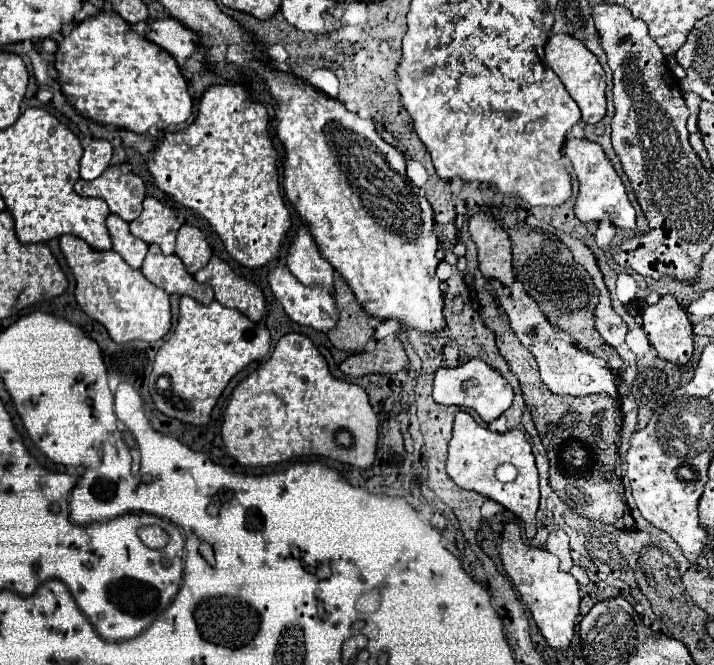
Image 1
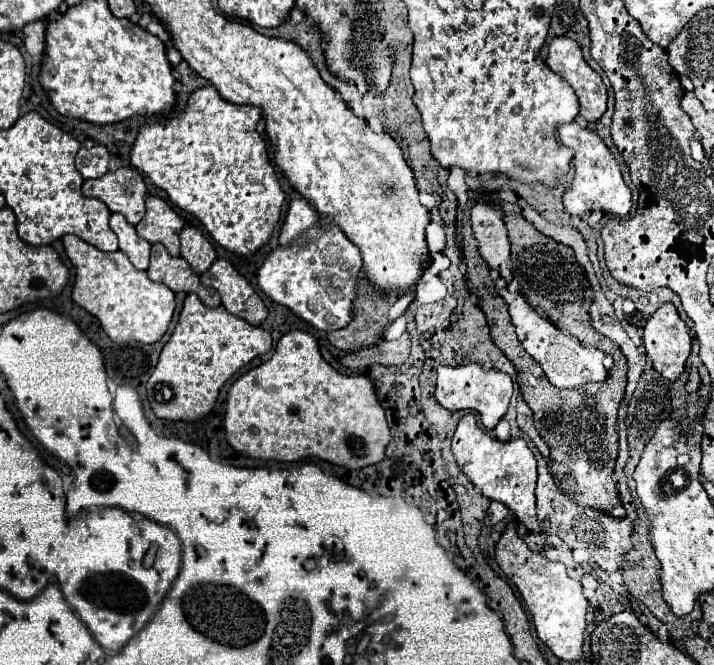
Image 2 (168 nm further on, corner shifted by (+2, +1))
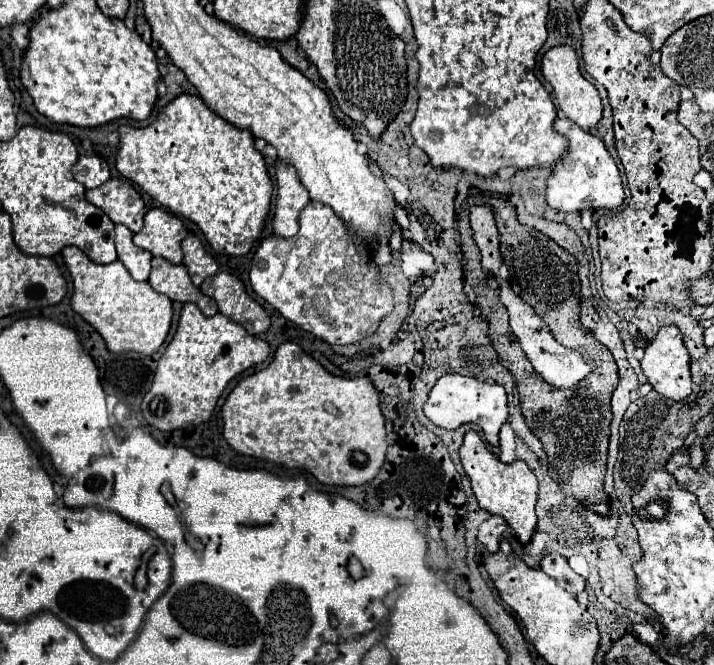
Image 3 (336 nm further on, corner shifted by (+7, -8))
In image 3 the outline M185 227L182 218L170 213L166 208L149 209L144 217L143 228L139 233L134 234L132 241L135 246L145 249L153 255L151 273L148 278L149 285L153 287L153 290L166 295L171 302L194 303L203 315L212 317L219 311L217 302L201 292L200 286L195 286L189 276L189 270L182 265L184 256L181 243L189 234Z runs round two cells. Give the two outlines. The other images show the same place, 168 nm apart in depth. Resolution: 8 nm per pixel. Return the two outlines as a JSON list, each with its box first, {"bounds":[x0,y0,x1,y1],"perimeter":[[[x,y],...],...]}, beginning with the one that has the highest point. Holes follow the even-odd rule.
[{"bounds":[132,208,189,265],"perimeter":[[[153,208],[146,212],[144,226],[132,239],[135,246],[145,249],[153,256],[164,257],[175,265],[182,264],[182,241],[189,232],[182,218],[166,208]]]},{"bounds":[148,256,219,317],"perimeter":[[[153,256],[148,282],[153,290],[166,295],[171,302],[194,303],[207,317],[219,311],[215,299],[201,292],[200,286],[195,286],[189,270],[182,264],[175,265],[164,257]]]}]

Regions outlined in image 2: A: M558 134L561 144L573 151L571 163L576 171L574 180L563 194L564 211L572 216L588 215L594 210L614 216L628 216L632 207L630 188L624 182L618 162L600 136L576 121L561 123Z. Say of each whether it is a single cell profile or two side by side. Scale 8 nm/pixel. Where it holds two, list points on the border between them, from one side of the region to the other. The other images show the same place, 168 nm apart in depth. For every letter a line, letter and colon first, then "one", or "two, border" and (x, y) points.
A: one

